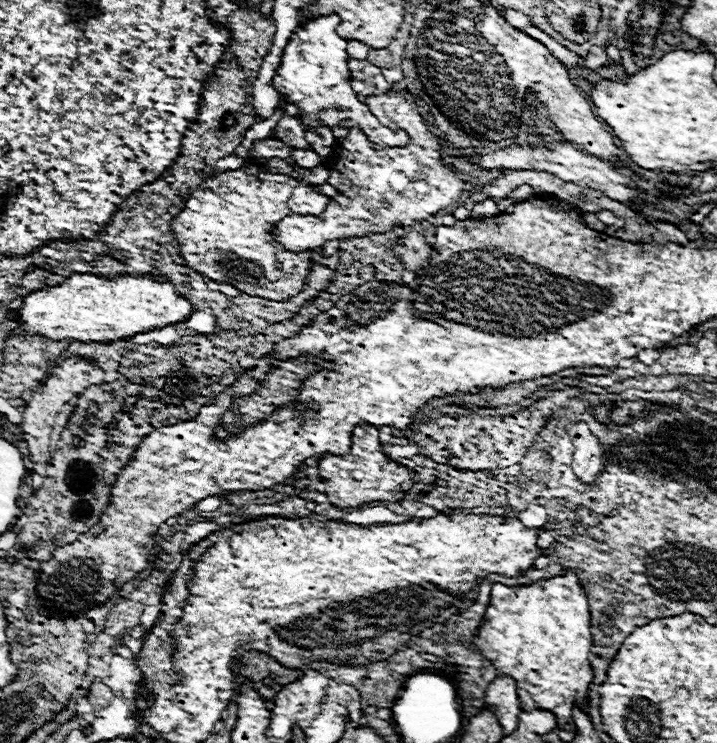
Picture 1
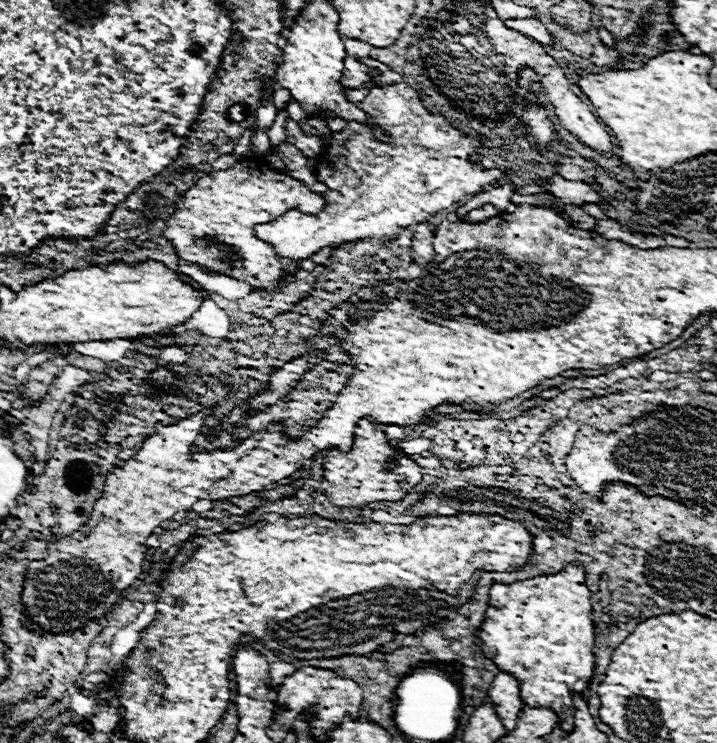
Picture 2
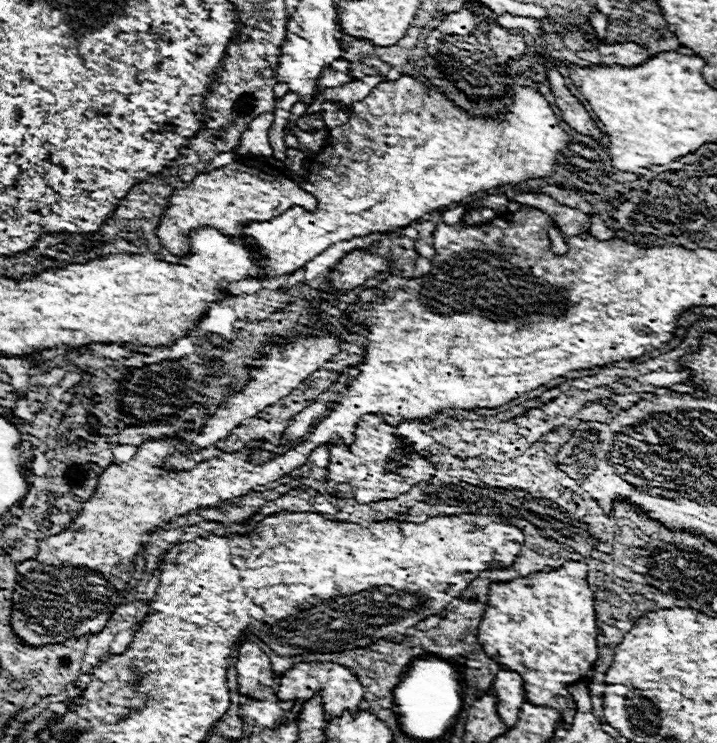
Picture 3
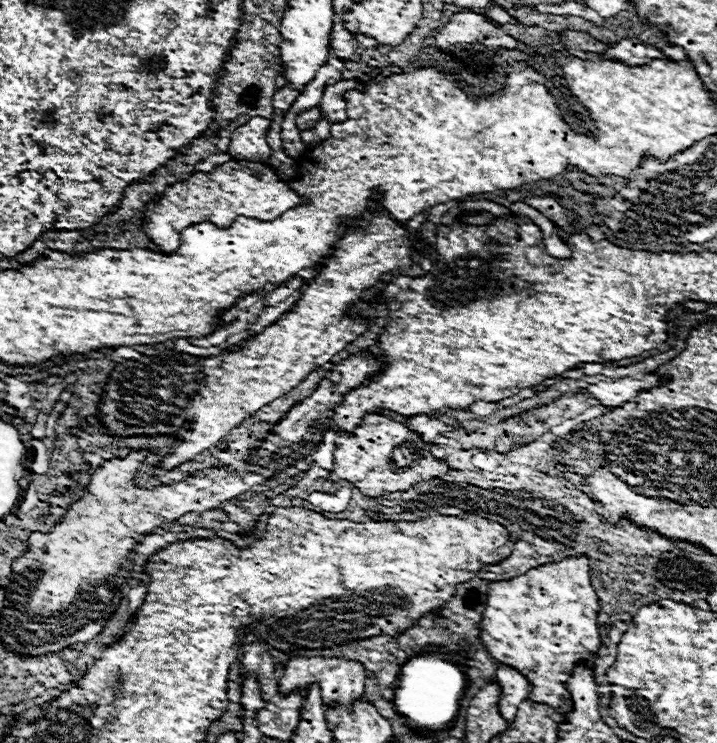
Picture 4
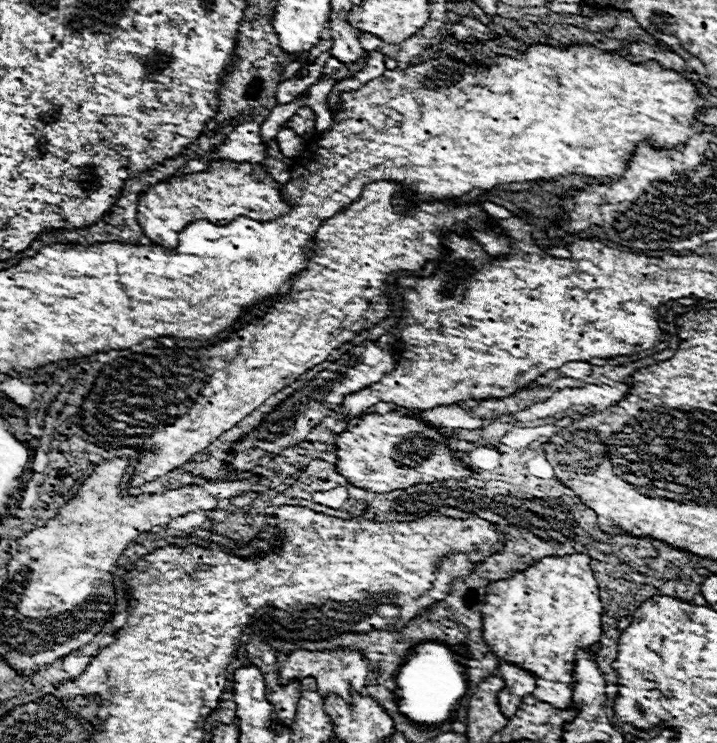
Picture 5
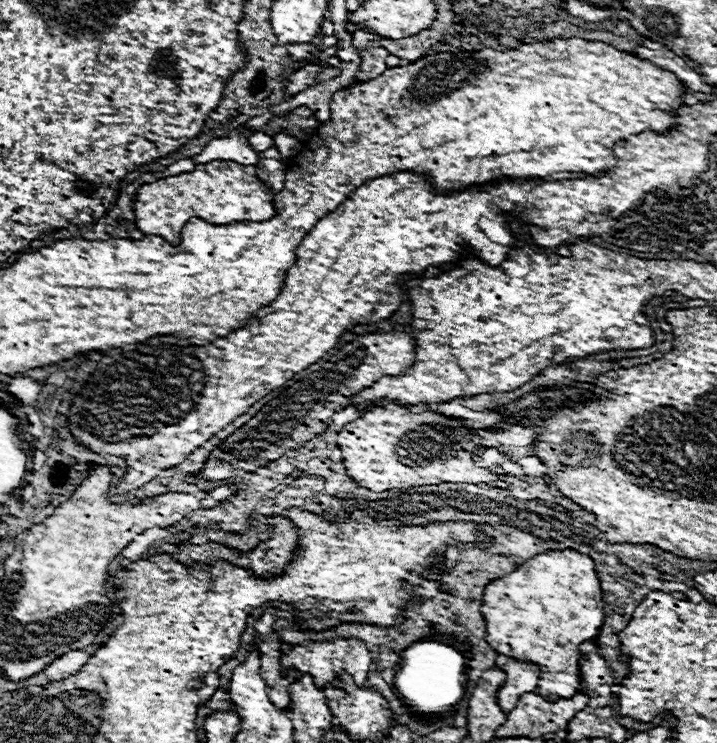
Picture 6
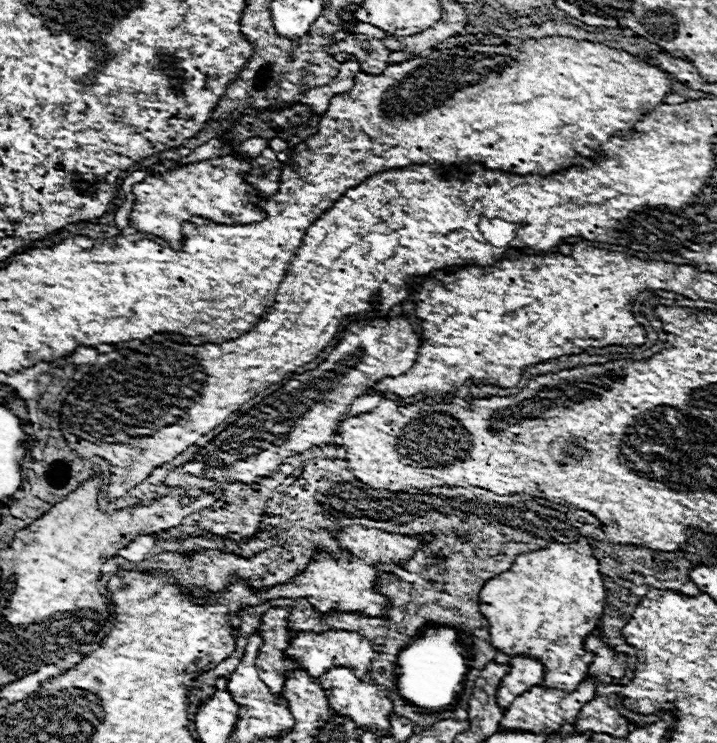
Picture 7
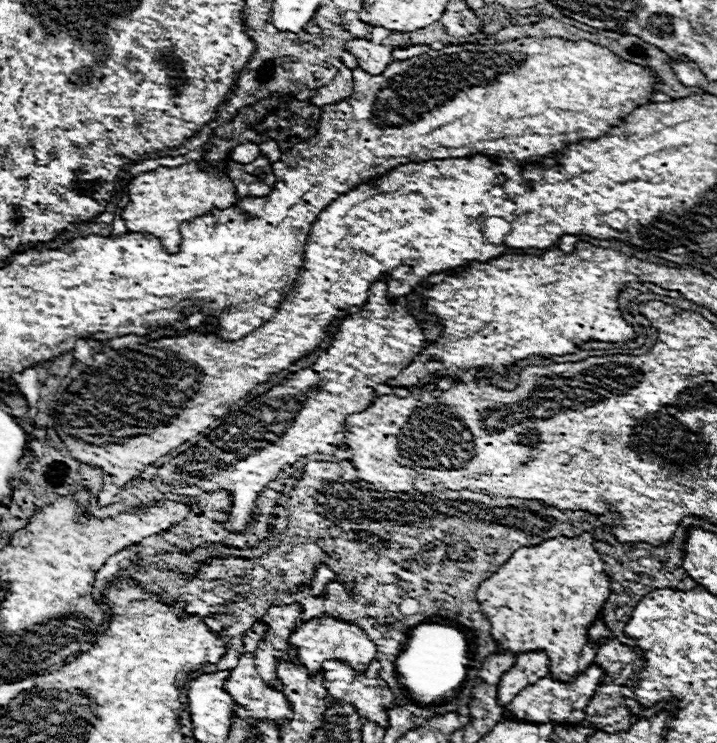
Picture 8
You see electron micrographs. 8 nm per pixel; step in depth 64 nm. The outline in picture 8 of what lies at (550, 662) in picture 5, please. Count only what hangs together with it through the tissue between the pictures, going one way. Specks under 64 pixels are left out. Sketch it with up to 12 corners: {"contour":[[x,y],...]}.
{"contour":[[594,536],[522,546],[478,586],[506,652],[594,662],[610,594]]}

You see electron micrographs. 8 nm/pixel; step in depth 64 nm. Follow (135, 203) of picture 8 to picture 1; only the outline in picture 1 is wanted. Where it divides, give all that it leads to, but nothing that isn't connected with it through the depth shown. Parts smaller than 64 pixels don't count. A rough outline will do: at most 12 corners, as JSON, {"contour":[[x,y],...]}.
{"contour":[[250,162],[206,178],[172,220],[186,264],[286,300],[314,252],[270,228],[330,202]]}

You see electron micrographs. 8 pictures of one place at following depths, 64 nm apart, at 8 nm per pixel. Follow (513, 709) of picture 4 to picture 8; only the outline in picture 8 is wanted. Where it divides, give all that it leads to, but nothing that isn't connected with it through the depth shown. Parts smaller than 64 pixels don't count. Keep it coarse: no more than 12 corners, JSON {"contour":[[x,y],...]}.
{"contour":[[542,650],[518,654],[502,676],[498,704],[506,706],[520,690],[548,674]]}

